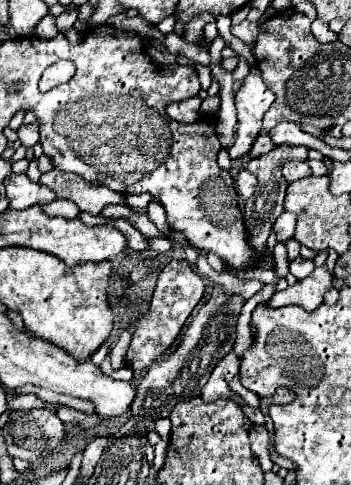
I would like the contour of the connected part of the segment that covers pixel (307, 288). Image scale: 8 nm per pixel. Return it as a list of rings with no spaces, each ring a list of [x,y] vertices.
[[[320,266],[308,278],[298,280],[294,286],[288,286],[282,292],[276,292],[268,304],[272,308],[296,304],[312,312],[324,302],[324,294],[332,288],[332,280],[334,280],[334,274],[328,272],[326,266]]]

